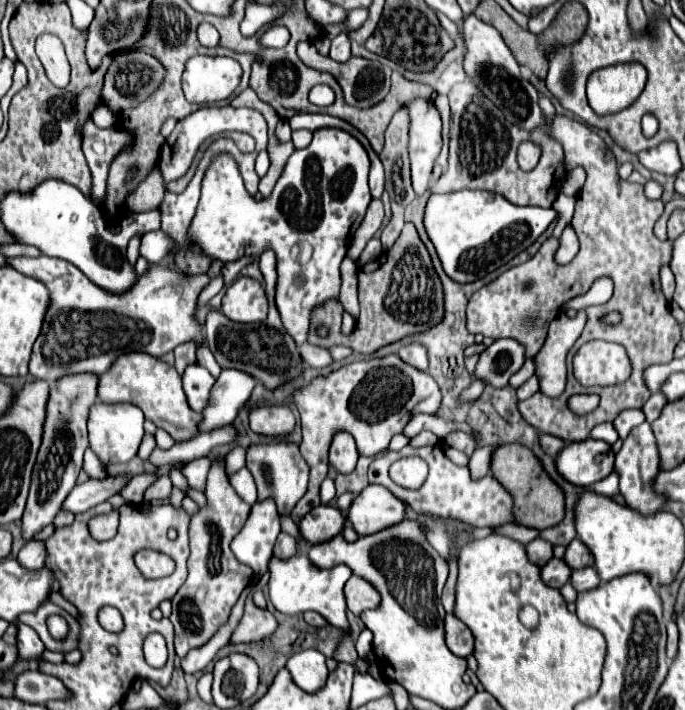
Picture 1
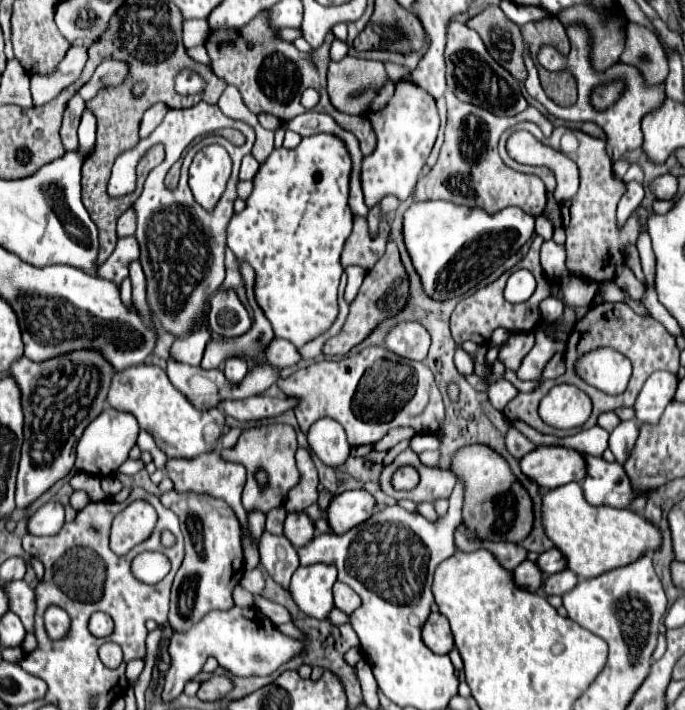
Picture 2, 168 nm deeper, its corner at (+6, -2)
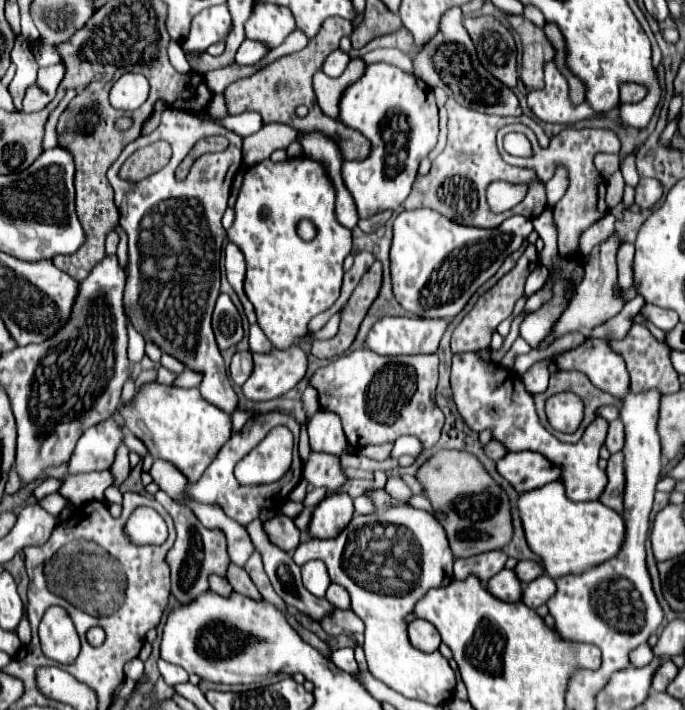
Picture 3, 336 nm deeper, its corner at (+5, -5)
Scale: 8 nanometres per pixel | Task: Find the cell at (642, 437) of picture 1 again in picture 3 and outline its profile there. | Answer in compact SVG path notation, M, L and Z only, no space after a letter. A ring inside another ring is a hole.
M612 421L610 429L608 429L608 437L606 437L606 447L610 453L618 453L624 447L624 425L622 421Z

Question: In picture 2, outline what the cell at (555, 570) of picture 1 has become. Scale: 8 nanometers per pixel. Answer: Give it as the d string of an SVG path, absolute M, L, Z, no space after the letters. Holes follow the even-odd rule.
M521 562L521 566L517 566L513 572L513 582L517 588L521 590L529 590L529 592L537 592L543 584L543 572L537 568L535 562Z

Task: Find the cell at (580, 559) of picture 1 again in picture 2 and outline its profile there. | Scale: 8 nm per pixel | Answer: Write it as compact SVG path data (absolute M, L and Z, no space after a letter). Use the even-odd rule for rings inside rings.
M555 548L543 552L543 554L537 558L537 566L541 568L541 572L543 572L545 576L551 576L553 572L559 572L559 570L565 566L565 564L561 564L561 562L565 562L565 560L563 560L561 552L555 550Z

